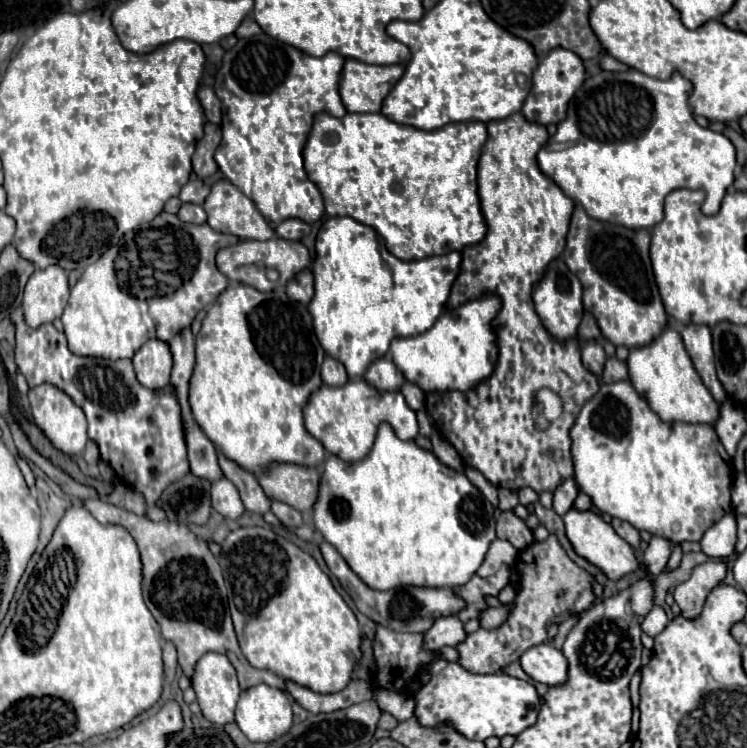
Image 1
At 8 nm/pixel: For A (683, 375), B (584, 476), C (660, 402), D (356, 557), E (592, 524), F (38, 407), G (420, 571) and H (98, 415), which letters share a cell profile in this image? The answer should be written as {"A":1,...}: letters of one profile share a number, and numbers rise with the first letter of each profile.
{"A":1,"B":2,"C":1,"D":3,"E":4,"F":5,"G":3,"H":6}

